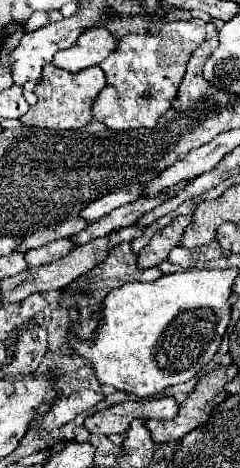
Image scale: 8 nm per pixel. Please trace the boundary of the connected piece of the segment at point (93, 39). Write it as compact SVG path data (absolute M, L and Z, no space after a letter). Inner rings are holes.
M101 26L89 28L77 38L77 42L71 48L59 50L53 56L53 64L61 70L77 72L87 66L101 64L115 48L117 48L117 38L113 38L107 28Z

